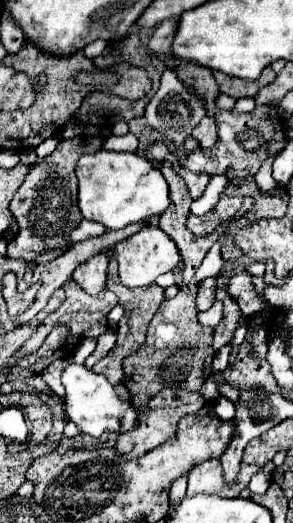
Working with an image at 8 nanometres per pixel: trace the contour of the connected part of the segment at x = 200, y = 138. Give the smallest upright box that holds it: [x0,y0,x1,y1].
[190,117,218,149]

